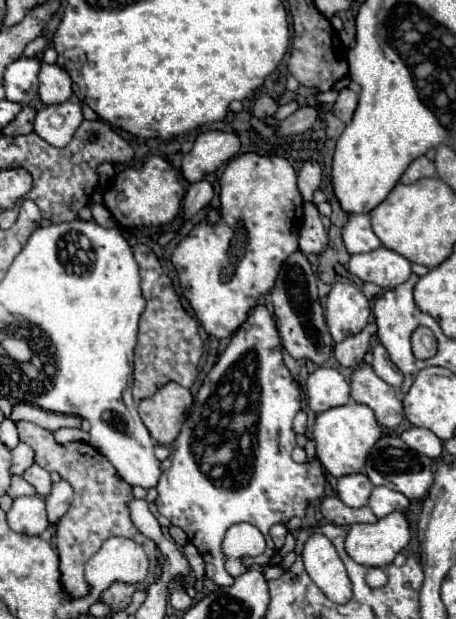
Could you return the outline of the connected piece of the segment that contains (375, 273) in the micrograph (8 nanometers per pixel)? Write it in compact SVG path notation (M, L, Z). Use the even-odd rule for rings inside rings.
M378 248L372 250L368 254L354 254L350 258L348 270L358 276L364 282L374 282L378 286L386 288L394 288L402 282L406 282L406 278L410 276L410 262L388 250L388 248Z

